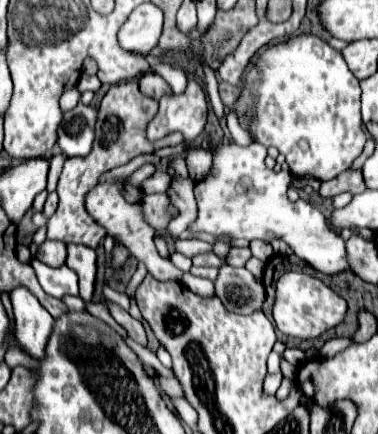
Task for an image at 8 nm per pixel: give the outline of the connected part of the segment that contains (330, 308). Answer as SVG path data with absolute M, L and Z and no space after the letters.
M288 271L276 283L276 299L274 299L274 321L276 327L290 337L314 339L322 335L326 329L336 327L346 313L346 301L338 297L330 287L326 287L320 279L314 279L306 273Z

